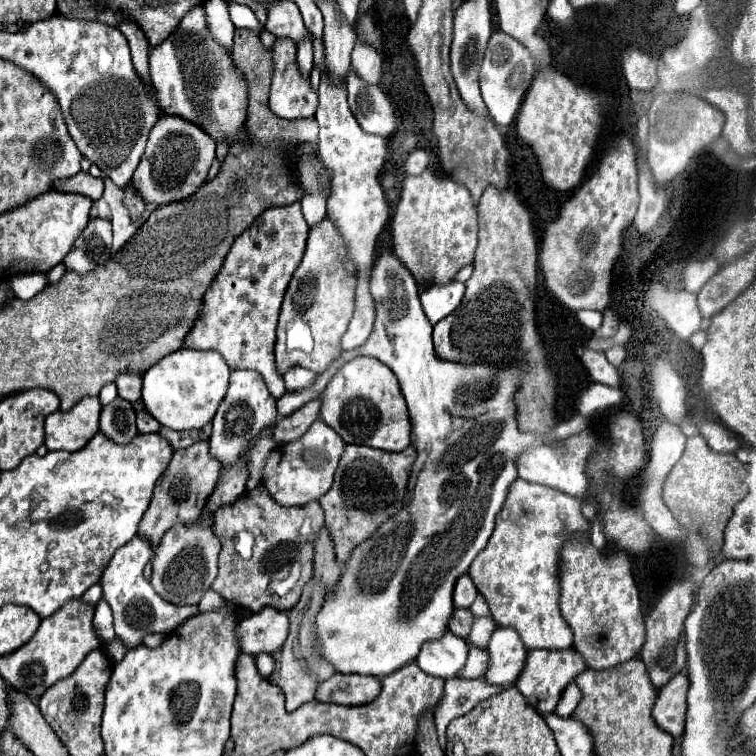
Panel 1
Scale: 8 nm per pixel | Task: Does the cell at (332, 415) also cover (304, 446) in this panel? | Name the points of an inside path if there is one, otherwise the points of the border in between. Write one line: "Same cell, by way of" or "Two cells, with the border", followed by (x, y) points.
Two cells, with the border (320, 418), (329, 427), (332, 427), (333, 431), (336, 431), (346, 444)

